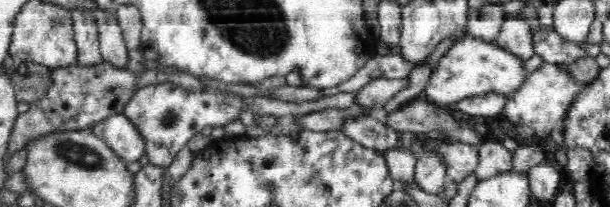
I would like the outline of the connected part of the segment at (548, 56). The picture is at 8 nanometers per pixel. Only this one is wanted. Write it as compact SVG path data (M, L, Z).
M541 27L532 32L533 43L536 44L535 54L540 55L546 63L569 64L588 56L586 49L583 49L578 43L560 38L553 28Z

